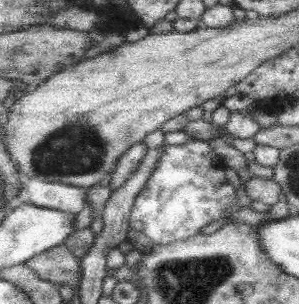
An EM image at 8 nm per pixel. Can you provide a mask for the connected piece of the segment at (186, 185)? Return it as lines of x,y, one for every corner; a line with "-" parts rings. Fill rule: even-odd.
195,139
182,145
164,144
157,168
134,200
129,215
129,229
146,235
153,245
168,245
200,234
202,227
222,219
225,211
236,203
236,188
226,180
224,165
208,141

